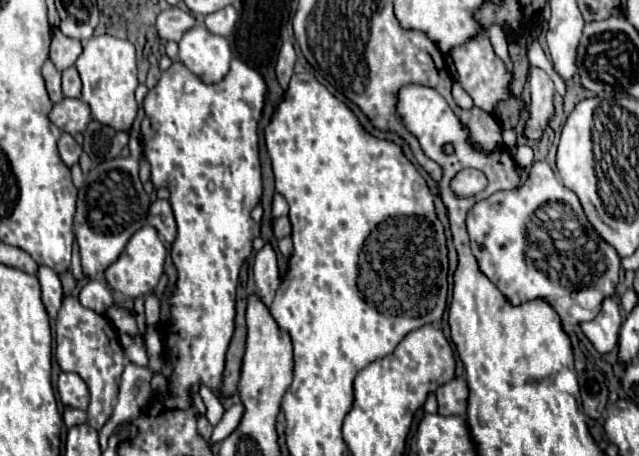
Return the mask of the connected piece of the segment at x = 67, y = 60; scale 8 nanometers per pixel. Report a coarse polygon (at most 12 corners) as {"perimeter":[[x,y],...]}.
{"perimeter":[[51,33],[51,61],[59,71],[73,67],[83,51],[79,39]]}

